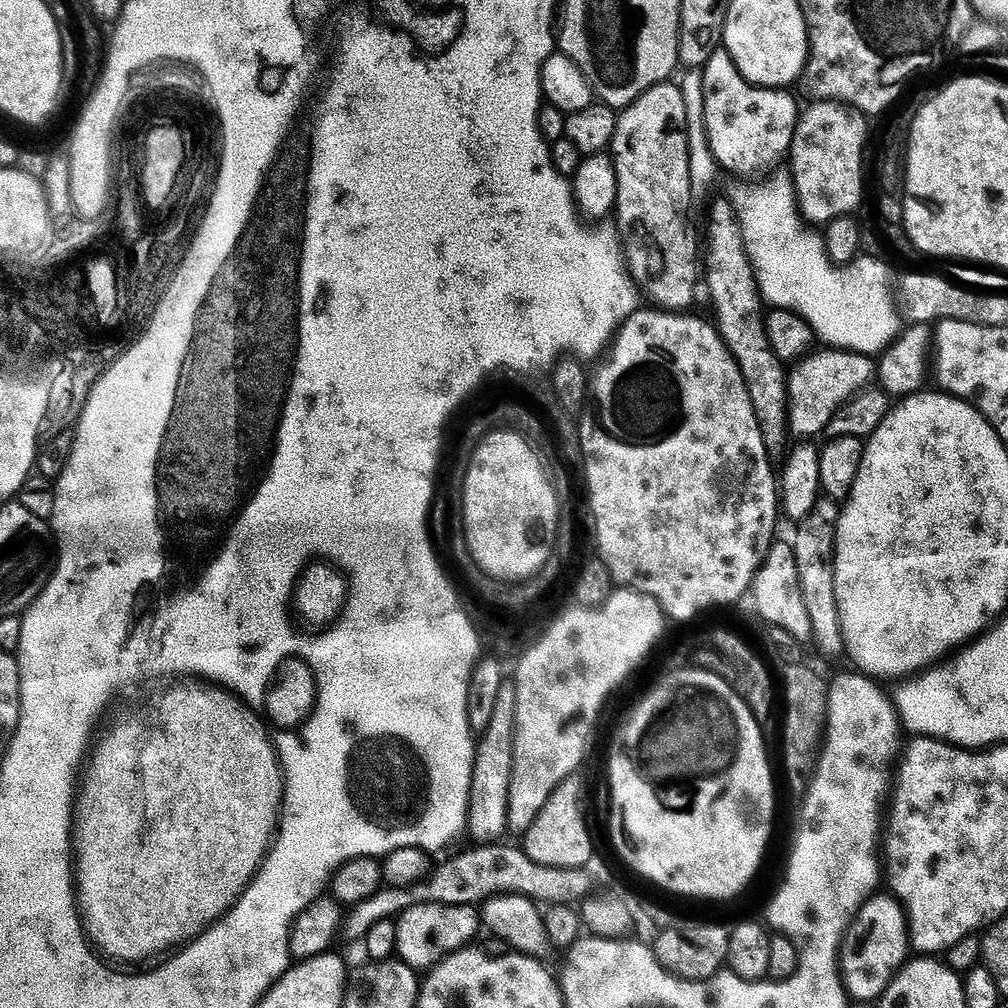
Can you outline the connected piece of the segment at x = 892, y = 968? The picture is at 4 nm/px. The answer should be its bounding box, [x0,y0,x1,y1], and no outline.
[840,895,911,1001]

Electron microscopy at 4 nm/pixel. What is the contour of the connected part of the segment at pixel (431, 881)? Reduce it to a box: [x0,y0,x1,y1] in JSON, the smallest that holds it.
[342,846,576,941]

